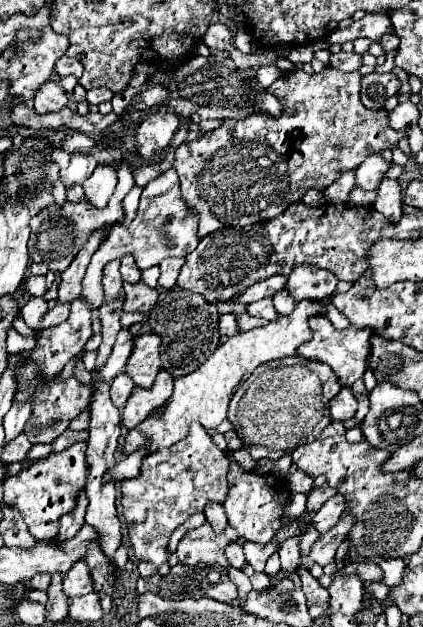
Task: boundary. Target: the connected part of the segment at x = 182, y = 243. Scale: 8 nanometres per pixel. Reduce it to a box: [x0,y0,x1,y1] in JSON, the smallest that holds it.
[81,167,201,311]

